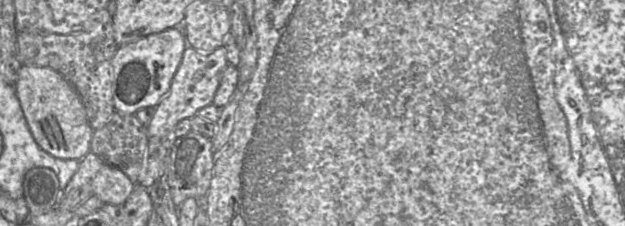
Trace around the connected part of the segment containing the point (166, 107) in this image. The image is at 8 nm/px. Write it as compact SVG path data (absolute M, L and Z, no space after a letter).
M187 46L182 61L173 77L168 94L163 97L155 108L155 114L147 125L148 136L163 138L173 133L177 123L184 118L191 119L198 110L213 104L219 87L222 72L229 64L226 49L222 46L211 53L202 53Z

